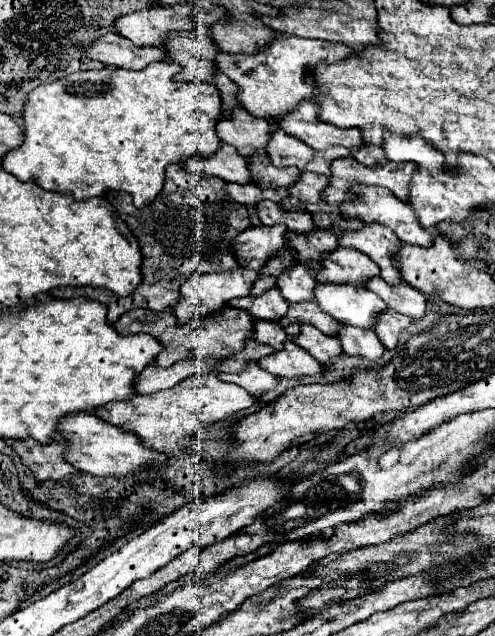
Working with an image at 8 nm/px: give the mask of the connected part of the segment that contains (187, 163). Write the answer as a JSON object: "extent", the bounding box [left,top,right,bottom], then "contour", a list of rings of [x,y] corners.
{"extent":[183,145,251,183],"contour":[[[221,145],[219,153],[211,157],[195,155],[191,159],[185,159],[183,167],[187,171],[193,171],[195,175],[213,175],[227,183],[251,183],[247,161],[231,145]]]}

